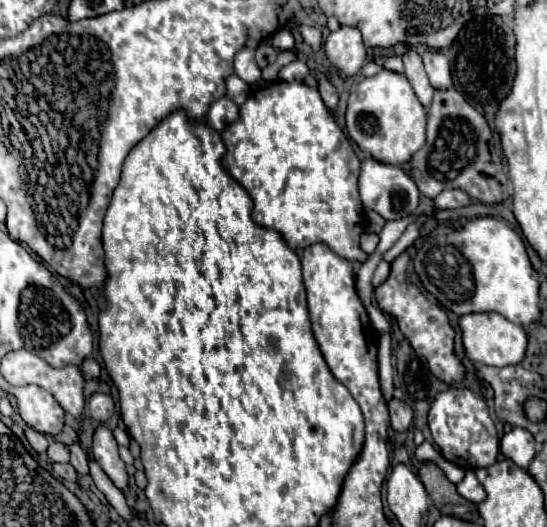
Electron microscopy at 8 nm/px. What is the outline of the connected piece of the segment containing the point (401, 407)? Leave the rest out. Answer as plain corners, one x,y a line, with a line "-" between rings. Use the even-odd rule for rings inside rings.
393,399
393,401
389,401
389,413
391,413
391,425
395,431
409,429
409,425
413,421
413,411
409,405

